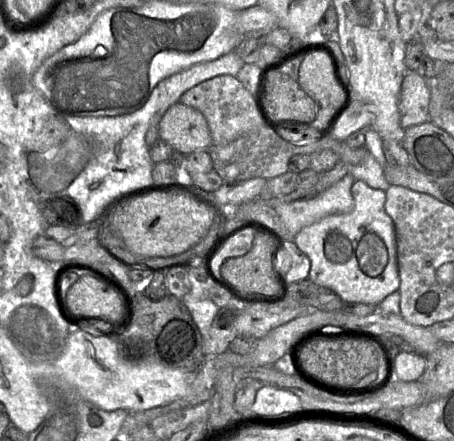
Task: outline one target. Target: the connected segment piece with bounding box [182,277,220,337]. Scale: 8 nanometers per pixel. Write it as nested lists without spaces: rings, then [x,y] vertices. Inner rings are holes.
[[[208,277],[207,281],[197,281],[191,278],[191,289],[182,298],[202,337],[206,337],[212,321],[220,309],[209,299],[209,290],[212,285],[214,282]]]

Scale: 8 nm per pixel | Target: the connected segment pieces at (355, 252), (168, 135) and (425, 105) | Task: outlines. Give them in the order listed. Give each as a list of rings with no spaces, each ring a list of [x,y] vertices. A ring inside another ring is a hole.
[[[356,180],[351,193],[354,201],[352,211],[326,216],[303,228],[294,237],[294,243],[310,260],[309,280],[335,292],[345,305],[378,306],[388,295],[398,291],[400,286],[394,224],[385,210],[385,191],[373,189],[365,182]]]
[[[180,102],[173,104],[162,116],[158,137],[184,155],[197,150],[209,150],[213,145],[204,115]]]
[[[408,70],[399,97],[400,122],[404,129],[430,121],[430,99],[430,80],[417,70]]]

